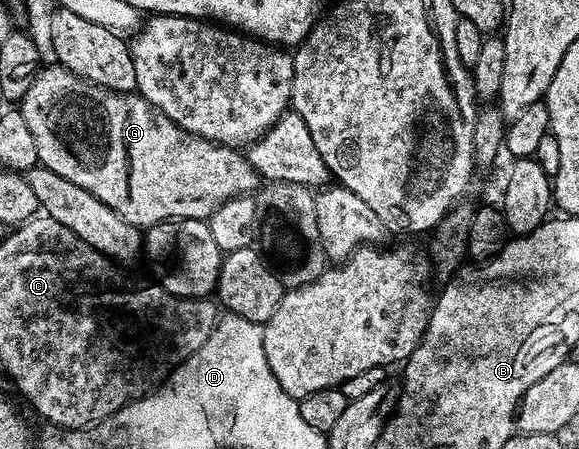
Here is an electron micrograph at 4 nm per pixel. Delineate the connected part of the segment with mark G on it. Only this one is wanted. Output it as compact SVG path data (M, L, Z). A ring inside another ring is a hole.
M43 66L42 70L38 72L36 81L32 81L32 86L28 89L28 93L24 93L20 104L24 122L28 124L28 130L32 132L32 138L36 141L36 153L38 154L39 164L52 169L52 173L64 177L64 181L72 181L72 185L80 185L80 189L86 189L92 197L96 197L102 201L108 209L112 209L124 221L128 221L134 227L149 229L156 226L157 223L168 223L171 219L209 220L210 215L216 213L216 209L220 209L220 205L224 205L224 201L235 199L241 195L253 196L263 186L264 180L262 176L256 173L256 169L250 163L249 158L241 150L224 147L221 143L210 143L206 139L200 139L195 135L187 134L186 131L179 129L171 119L158 114L137 93L109 91L98 85L92 85L80 77L76 77L64 66L53 66Z

